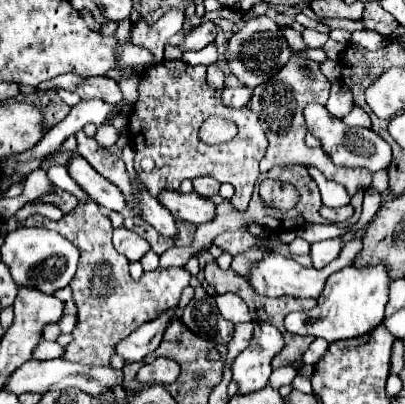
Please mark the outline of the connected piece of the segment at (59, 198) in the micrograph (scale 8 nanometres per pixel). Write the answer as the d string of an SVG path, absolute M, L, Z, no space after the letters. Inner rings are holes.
M55 186L55 190L53 192L47 192L47 194L43 194L43 196L39 196L37 200L33 200L33 202L49 202L49 204L55 204L57 208L61 208L65 214L69 214L75 206L77 206L77 198L71 194L71 192L67 192L67 190L61 190L61 188L57 188Z

